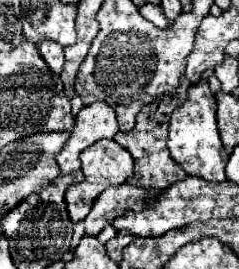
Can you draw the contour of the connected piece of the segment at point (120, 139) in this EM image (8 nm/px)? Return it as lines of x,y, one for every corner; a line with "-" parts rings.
163,99
159,103
151,103
151,105
143,107
141,113
137,115
135,127
131,131
127,131
127,135
123,131
119,131
113,137
135,159
135,173
133,173
131,183
137,185
137,187
161,191
161,189
167,189
169,185
181,181
183,177
187,177
187,173
179,165
175,165
175,161
171,159
171,155
167,151
167,123
169,123
169,117
171,117
171,111
173,111
169,101
171,99

